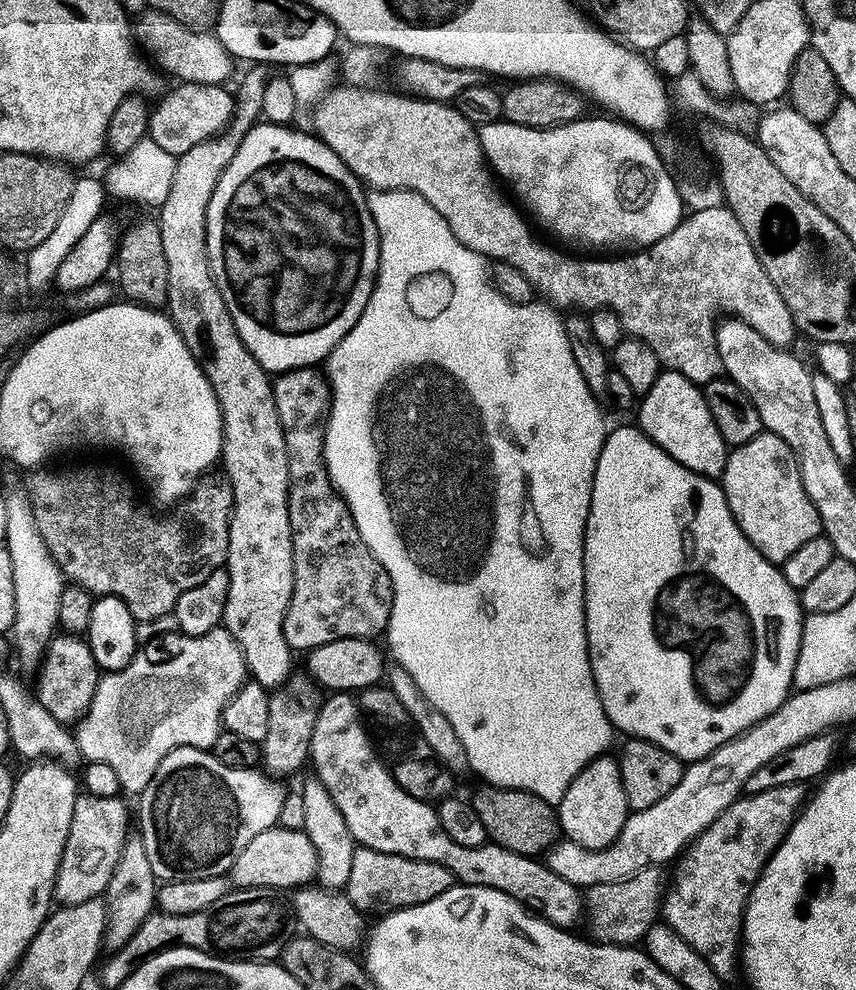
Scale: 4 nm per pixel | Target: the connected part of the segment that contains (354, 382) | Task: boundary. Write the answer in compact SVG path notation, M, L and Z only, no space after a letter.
M376 190L368 196L368 205L380 235L380 261L376 271L376 285L372 287L370 302L366 302L366 310L362 310L358 322L354 322L354 326L346 334L346 338L342 338L340 345L330 353L326 361L326 375L332 389L332 408L328 411L328 422L324 430L324 465L328 468L328 476L331 477L336 491L344 497L348 503L348 508L352 511L358 534L362 534L362 542L366 542L366 546L372 551L374 558L378 558L378 562L390 574L392 613L386 629L386 637L388 636L389 645L387 644L387 647L390 649L391 659L393 656L396 659L393 661L399 667L405 668L414 678L414 682L418 682L418 688L422 690L422 694L426 694L428 701L438 710L442 710L442 714L446 714L446 718L450 718L450 726L454 726L458 738L462 738L462 746L466 750L466 758L468 759L468 768L471 771L476 771L484 779L481 781L497 788L526 790L530 794L538 794L538 798L542 798L547 804L556 806L559 805L564 792L570 786L570 782L574 782L576 775L590 761L597 760L598 757L609 751L608 747L612 744L612 736L614 737L612 723L606 714L606 710L602 710L602 698L598 698L594 674L590 670L590 654L588 653L588 639L586 638L586 614L584 613L584 531L592 505L592 483L596 473L598 454L602 450L606 435L604 416L600 413L599 402L601 401L593 395L591 388L587 386L586 380L583 378L582 371L578 370L578 363L575 361L570 342L567 340L567 332L564 329L561 313L558 311L555 316L552 316L557 310L556 308L550 312L484 312L484 304L488 304L488 300L492 300L492 304L496 304L496 308L504 308L504 304L500 304L500 298L504 294L498 290L494 283L489 261L482 254L467 248L456 237L452 227L444 221L442 214L438 214L438 210L434 210L434 206L430 206L430 202L426 202L426 198L422 198L416 192Z

